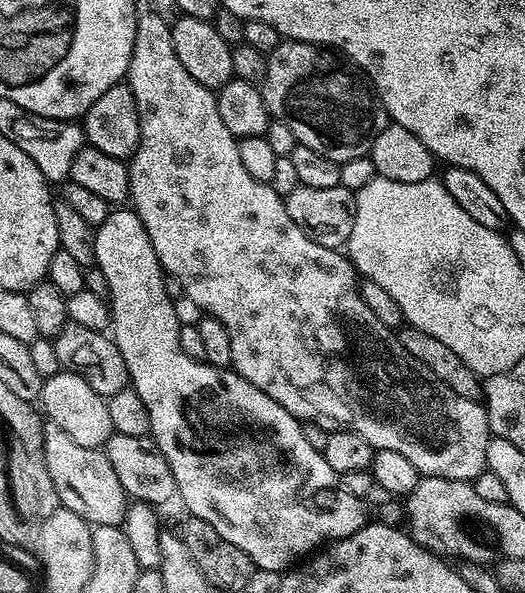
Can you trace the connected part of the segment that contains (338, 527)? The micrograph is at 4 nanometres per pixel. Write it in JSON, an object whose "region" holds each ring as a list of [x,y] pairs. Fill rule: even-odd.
{"region":[[[132,209],[110,210],[107,221],[103,221],[103,225],[96,227],[95,232],[95,265],[103,273],[103,277],[107,277],[107,289],[109,290],[107,302],[111,308],[111,338],[116,343],[119,353],[123,353],[123,361],[127,361],[130,384],[137,390],[139,397],[143,397],[143,405],[147,405],[147,413],[151,417],[151,425],[149,426],[151,437],[157,442],[157,448],[167,457],[167,461],[171,465],[171,473],[175,473],[177,495],[185,502],[185,507],[189,510],[186,512],[192,518],[207,521],[207,525],[215,525],[215,533],[219,533],[219,537],[223,537],[227,541],[231,541],[231,545],[243,549],[243,553],[247,553],[247,557],[251,557],[254,568],[262,571],[284,572],[286,569],[292,568],[298,561],[304,560],[310,553],[316,552],[322,545],[351,537],[351,533],[355,533],[360,527],[365,526],[367,522],[366,504],[359,497],[351,497],[351,493],[347,493],[347,489],[343,489],[340,475],[335,473],[335,469],[331,469],[331,465],[327,465],[324,454],[316,451],[308,443],[307,437],[303,437],[302,420],[287,413],[287,409],[283,409],[283,405],[279,405],[279,401],[271,401],[271,397],[267,397],[267,393],[263,393],[263,389],[255,389],[255,385],[251,385],[251,381],[247,381],[236,371],[213,367],[207,362],[192,359],[187,357],[187,353],[183,353],[182,325],[176,319],[173,308],[174,300],[169,297],[169,291],[166,287],[167,276],[161,269],[159,257],[151,245],[151,237],[147,237],[147,229],[137,212]]]}

